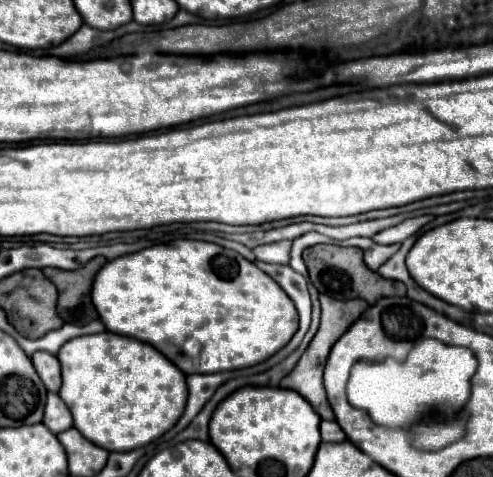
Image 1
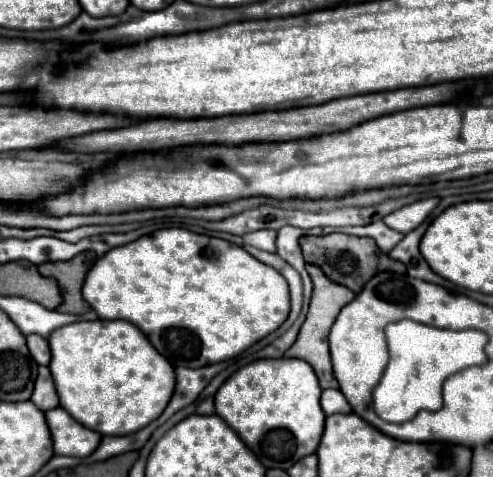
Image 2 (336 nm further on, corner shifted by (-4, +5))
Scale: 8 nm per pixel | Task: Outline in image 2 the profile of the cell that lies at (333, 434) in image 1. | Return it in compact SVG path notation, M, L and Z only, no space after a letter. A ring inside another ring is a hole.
M326 389L322 391L322 399L320 405L324 409L326 415L334 415L334 413L352 413L348 401L344 399L344 395L338 389Z

